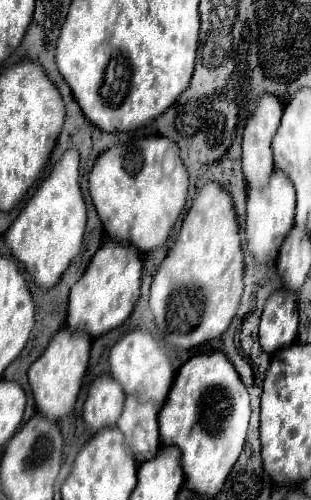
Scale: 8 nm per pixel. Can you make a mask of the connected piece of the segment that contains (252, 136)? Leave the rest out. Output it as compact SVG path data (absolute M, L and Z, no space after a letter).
M263 94L243 130L243 174L249 186L265 186L273 172L271 138L279 128L283 104L273 94Z

